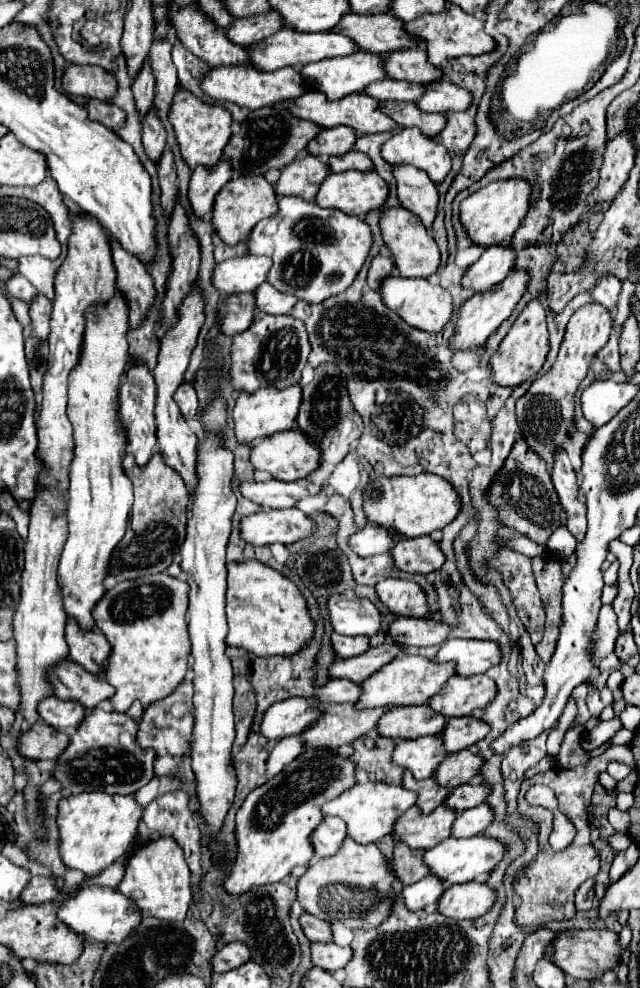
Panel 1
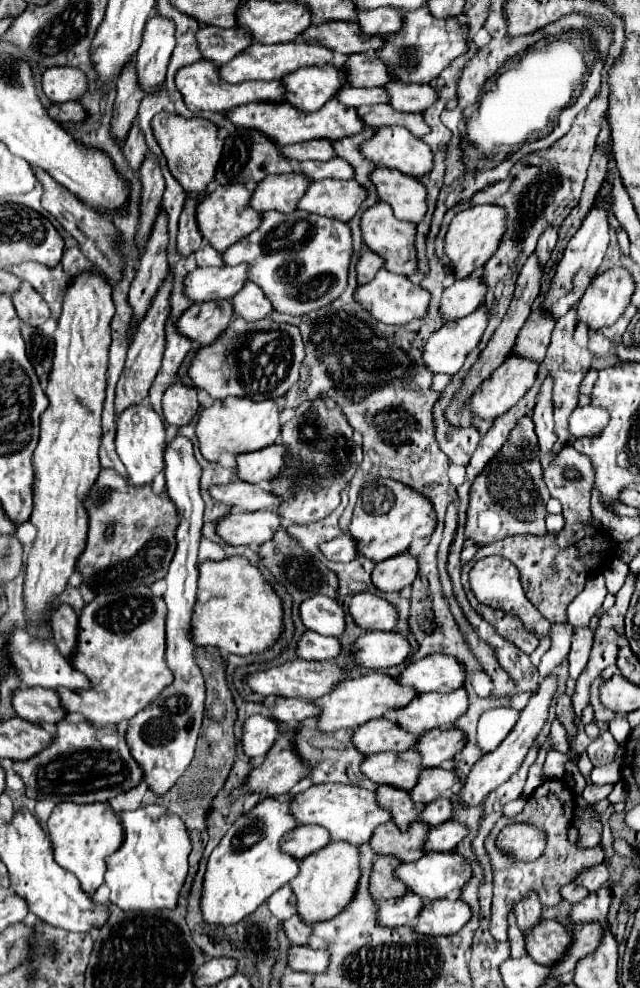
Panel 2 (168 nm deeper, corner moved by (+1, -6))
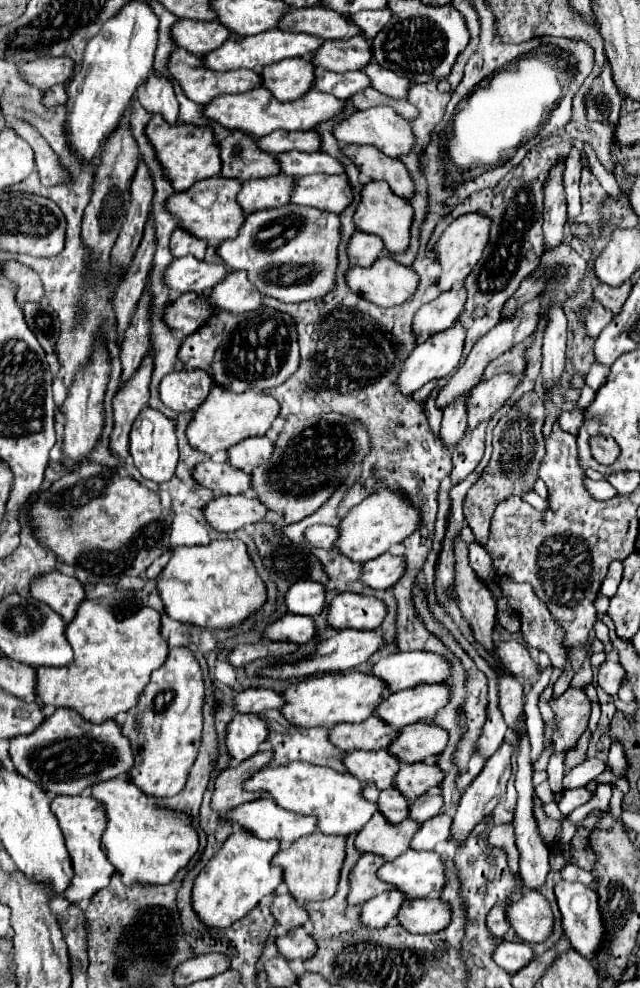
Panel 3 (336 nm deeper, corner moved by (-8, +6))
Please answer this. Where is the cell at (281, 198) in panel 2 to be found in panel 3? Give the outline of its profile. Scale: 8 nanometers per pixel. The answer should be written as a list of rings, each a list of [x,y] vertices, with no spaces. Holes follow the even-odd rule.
[[[284,173],[266,179],[252,179],[242,183],[242,191],[238,193],[236,201],[242,207],[244,215],[270,207],[282,207],[290,201],[292,183],[294,179]]]

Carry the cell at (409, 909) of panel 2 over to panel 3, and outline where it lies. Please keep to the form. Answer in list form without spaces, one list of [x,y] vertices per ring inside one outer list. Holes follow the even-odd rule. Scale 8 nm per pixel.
[[[396,889],[384,891],[382,895],[366,901],[360,909],[362,925],[366,925],[370,929],[386,927],[388,921],[396,919],[396,913],[404,901],[406,901],[406,897],[402,897],[402,893],[398,893]]]

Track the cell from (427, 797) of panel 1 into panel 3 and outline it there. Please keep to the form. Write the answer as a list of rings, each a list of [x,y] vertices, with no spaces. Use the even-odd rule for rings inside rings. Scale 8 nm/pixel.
[[[388,787],[388,789],[380,791],[380,795],[376,799],[376,805],[378,805],[378,811],[392,825],[402,823],[408,817],[408,801],[394,787]]]

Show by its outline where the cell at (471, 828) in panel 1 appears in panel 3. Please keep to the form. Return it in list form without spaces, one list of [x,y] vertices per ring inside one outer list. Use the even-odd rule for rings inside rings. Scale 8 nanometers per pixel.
[[[436,815],[430,821],[424,821],[418,829],[418,833],[412,837],[410,849],[414,851],[432,851],[436,843],[446,841],[450,837],[450,825],[452,817],[448,815]]]

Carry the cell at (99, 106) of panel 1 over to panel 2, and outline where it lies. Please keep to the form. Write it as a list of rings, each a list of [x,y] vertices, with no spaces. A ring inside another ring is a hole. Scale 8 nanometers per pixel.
[[[69,101],[69,103],[59,103],[59,105],[51,105],[49,107],[49,115],[61,123],[75,123],[75,121],[81,121],[81,117],[87,115],[85,107],[81,103],[75,103],[75,101]]]

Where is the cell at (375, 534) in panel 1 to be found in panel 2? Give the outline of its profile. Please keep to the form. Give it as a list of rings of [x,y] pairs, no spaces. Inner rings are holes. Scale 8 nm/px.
[[[345,533],[337,539],[331,539],[331,541],[323,543],[321,553],[327,559],[347,563],[347,561],[353,561],[353,557],[357,557],[357,543],[353,541],[353,537],[349,537],[349,533]]]

